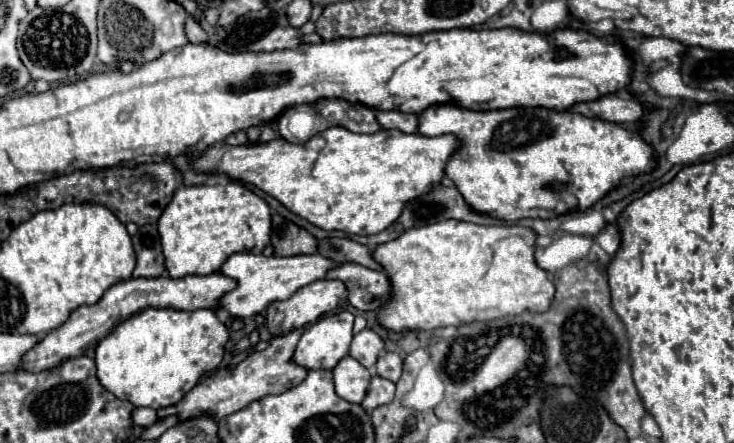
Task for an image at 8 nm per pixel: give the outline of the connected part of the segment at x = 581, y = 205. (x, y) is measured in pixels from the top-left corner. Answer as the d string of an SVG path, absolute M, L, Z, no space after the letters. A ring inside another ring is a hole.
M432 105L418 115L418 133L428 137L452 133L460 139L460 147L446 163L446 177L456 183L464 201L474 211L504 221L518 221L526 217L550 219L570 211L586 211L610 189L614 189L624 175L652 171L656 165L652 147L638 133L626 131L610 121L544 107L470 111L458 105Z

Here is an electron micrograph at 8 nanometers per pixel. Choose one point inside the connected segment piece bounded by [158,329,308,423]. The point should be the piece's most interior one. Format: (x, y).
(271, 370)

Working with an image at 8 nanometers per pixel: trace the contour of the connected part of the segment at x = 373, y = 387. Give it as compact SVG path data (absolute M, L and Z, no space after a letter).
M372 377L370 381L370 387L368 387L368 393L362 401L362 407L370 413L372 409L380 407L380 405L386 405L394 399L394 383L392 381L386 381L382 377Z

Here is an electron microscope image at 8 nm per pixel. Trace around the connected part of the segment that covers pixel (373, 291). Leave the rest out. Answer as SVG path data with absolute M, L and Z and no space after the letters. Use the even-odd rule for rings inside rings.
M358 263L332 267L328 279L340 279L348 287L348 301L360 311L376 311L390 297L390 281L384 271L372 271Z

